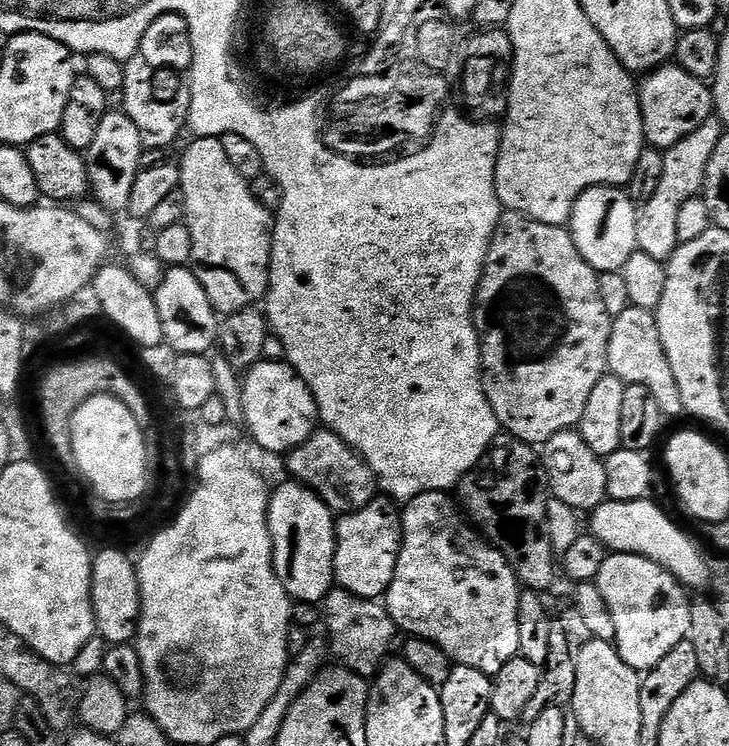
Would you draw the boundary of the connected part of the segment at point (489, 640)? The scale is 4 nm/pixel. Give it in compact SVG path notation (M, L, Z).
M423 492L418 498L407 501L402 508L402 519L404 522L404 541L398 554L398 566L394 570L394 578L390 582L386 593L386 607L390 618L394 618L397 629L409 637L421 636L424 640L434 642L444 651L456 664L462 666L474 666L474 670L486 671L488 668L502 670L506 662L510 662L520 655L520 639L518 638L518 602L522 585L516 579L514 570L506 562L506 558L487 539L482 538L479 531L474 530L473 525L462 515L455 499L451 500L448 492Z

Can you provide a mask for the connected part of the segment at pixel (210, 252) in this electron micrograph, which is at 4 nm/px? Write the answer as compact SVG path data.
M202 136L191 141L193 144L184 152L184 157L179 157L180 165L180 187L178 191L186 198L186 214L185 221L190 230L190 238L192 239L192 263L190 265L192 273L198 278L198 282L202 282L202 290L206 290L206 298L210 298L210 306L214 306L214 310L221 317L234 314L243 308L251 308L259 305L261 301L267 297L268 283L270 282L270 262L272 261L272 230L274 227L274 216L271 211L263 208L258 201L255 200L249 188L249 181L242 178L242 174L238 174L238 170L234 170L234 166L230 166L230 161L226 159L226 150L222 150L222 142L218 136Z

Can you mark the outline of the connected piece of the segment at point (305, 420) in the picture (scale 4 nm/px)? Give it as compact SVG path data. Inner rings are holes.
M263 359L243 373L242 383L243 423L258 447L287 454L317 431L320 415L314 394L287 362Z

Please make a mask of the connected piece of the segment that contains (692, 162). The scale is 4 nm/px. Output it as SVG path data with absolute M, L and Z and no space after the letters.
M685 142L671 153L670 158L664 161L664 178L656 185L656 193L647 201L652 213L649 216L641 215L638 219L638 238L636 247L641 252L650 254L650 258L658 258L667 262L680 247L682 241L678 238L678 210L690 202L692 196L700 196L704 171L704 160L710 162L708 152L699 148L697 144Z

